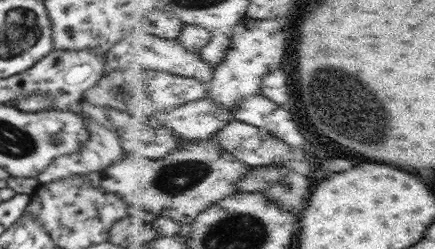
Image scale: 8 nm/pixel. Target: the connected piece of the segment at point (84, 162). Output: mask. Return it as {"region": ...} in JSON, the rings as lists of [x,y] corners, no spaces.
{"region":[[[92,119],[86,121],[86,127],[92,133],[88,137],[88,143],[84,143],[80,151],[72,155],[56,157],[42,173],[37,175],[40,183],[50,183],[70,175],[90,174],[122,159],[124,149],[120,143],[120,135],[116,131],[106,131]]]}

